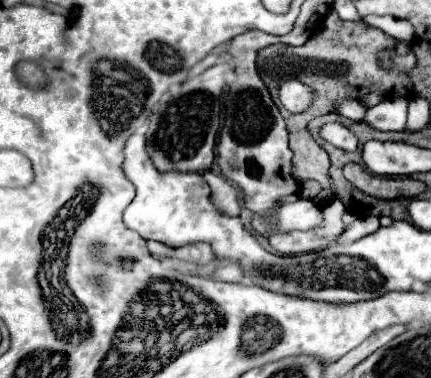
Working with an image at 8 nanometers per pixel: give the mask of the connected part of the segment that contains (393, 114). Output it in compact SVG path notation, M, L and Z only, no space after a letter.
M388 96L380 104L368 108L362 122L376 130L406 130L406 108L408 98Z

